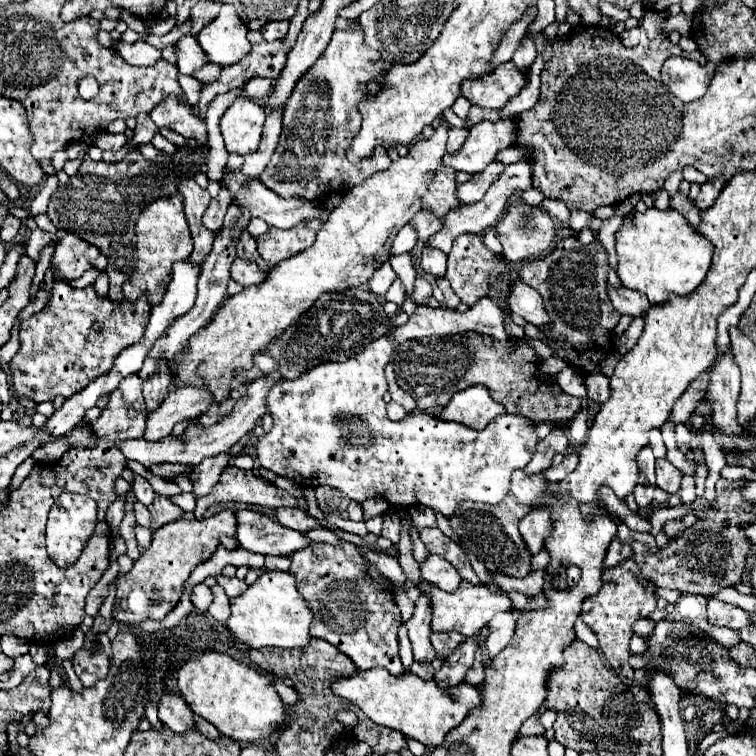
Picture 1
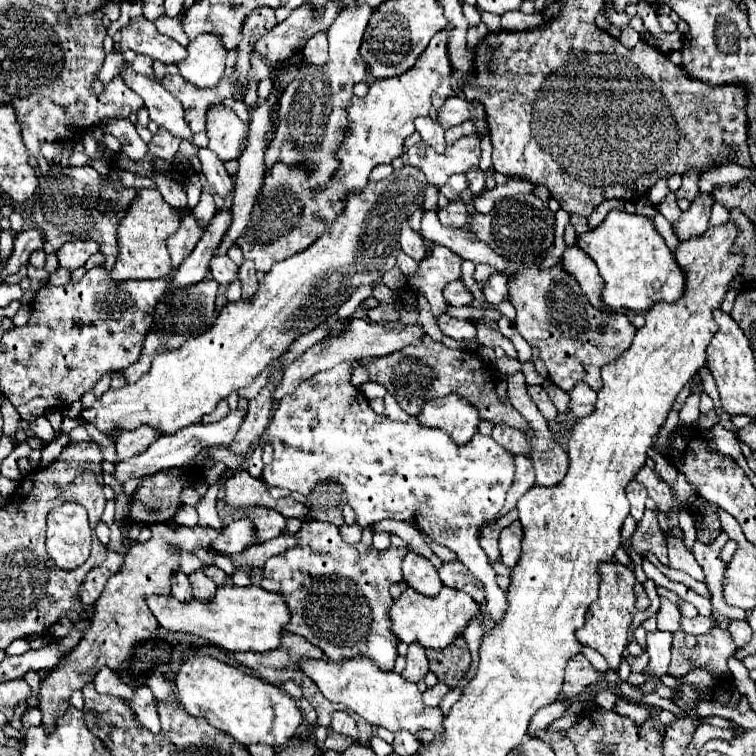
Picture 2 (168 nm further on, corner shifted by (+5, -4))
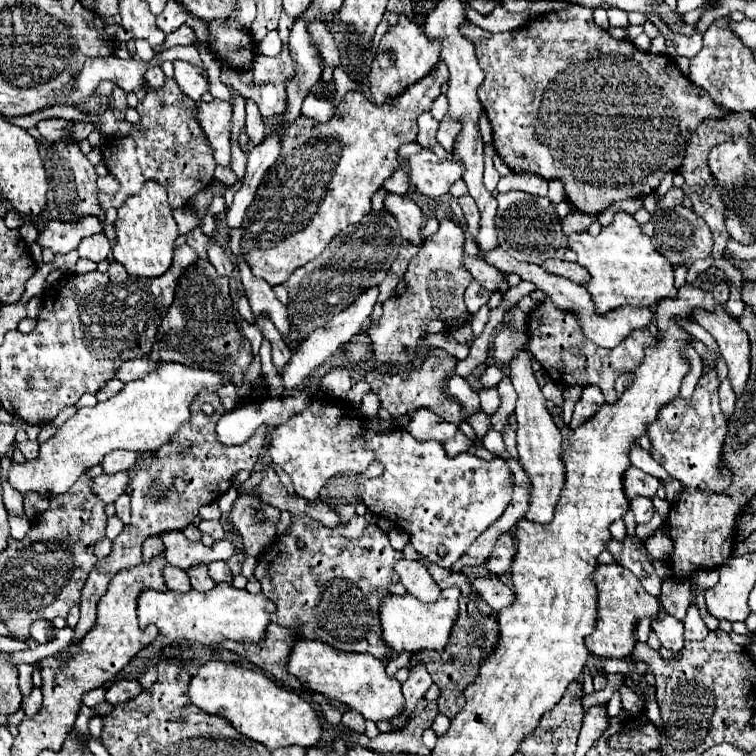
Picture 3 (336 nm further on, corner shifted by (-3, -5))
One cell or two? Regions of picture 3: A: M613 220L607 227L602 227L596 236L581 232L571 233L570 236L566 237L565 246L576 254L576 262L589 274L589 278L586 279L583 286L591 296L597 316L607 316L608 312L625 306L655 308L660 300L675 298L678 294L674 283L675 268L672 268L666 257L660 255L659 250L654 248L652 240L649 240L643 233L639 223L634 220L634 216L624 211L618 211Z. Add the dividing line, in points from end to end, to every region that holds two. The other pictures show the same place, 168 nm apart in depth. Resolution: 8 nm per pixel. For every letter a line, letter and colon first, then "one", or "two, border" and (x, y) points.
A: one

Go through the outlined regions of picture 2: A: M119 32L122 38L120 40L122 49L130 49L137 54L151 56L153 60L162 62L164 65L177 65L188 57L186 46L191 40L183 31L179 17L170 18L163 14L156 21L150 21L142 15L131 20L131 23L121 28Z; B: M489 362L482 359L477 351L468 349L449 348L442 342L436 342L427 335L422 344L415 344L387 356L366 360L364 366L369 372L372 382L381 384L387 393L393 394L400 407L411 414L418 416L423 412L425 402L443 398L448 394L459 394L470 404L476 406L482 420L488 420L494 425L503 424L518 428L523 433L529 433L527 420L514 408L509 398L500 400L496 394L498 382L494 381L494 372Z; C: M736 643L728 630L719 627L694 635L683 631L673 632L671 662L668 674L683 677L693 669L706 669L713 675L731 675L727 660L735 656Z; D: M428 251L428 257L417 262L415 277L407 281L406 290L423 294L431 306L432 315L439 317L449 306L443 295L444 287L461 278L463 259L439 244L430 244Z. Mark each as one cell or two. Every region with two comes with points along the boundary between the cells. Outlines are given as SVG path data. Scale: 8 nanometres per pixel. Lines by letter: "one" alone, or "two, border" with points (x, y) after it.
A: two, border (154, 21), (153, 24), (160, 33), (175, 39), (185, 48)
B: one
C: one
D: one

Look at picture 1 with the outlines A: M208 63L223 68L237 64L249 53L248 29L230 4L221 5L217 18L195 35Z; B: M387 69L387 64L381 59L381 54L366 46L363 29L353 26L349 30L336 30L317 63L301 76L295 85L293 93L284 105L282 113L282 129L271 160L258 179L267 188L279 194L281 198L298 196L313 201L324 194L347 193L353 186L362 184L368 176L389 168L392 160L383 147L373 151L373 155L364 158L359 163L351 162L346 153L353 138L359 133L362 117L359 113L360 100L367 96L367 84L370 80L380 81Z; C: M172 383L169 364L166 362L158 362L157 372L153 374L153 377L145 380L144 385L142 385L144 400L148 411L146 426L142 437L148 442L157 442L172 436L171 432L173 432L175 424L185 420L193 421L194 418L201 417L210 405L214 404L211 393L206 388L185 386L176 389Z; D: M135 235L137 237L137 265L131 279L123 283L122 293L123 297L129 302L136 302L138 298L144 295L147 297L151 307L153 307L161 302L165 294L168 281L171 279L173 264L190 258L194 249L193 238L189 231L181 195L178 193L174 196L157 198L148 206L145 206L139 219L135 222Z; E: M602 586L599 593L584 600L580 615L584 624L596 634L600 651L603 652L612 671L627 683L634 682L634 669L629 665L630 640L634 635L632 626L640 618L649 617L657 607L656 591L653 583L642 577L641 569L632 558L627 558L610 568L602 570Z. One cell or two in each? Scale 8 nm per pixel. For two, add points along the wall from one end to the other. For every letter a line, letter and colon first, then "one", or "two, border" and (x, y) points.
A: one
B: one
C: two, border (173, 387), (166, 393), (164, 399), (155, 409), (148, 411)
D: one
E: one

